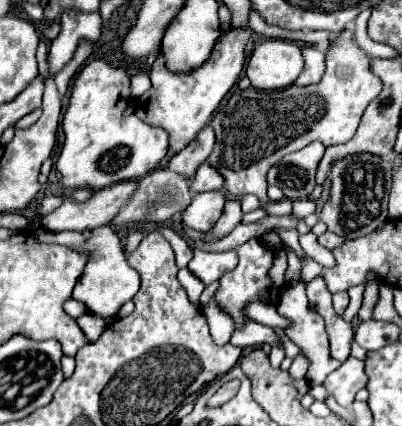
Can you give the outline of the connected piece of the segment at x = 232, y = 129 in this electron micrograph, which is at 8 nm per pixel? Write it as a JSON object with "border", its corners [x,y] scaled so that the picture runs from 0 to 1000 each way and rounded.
{"border":[[[863,66],[818,99],[818,108],[808,117],[813,160],[808,160],[808,174],[794,197],[774,197],[774,202],[729,197],[709,211],[684,211],[684,216],[654,216],[654,211],[634,211],[634,207],[590,211],[565,235],[565,244],[535,263],[530,305],[540,319],[540,338],[525,357],[525,371],[515,371],[515,380],[550,404],[550,413],[560,418],[560,446],[575,460],[600,465],[609,455],[629,455],[649,469],[649,484],[659,484],[669,474],[659,413],[664,413],[669,394],[679,385],[689,385],[709,362],[739,357],[784,329],[803,333],[808,343],[828,343],[828,338],[853,338],[878,324],[908,254],[948,216],[948,188],[923,169],[923,136],[883,103],[878,89],[883,89],[878,70]]]}

